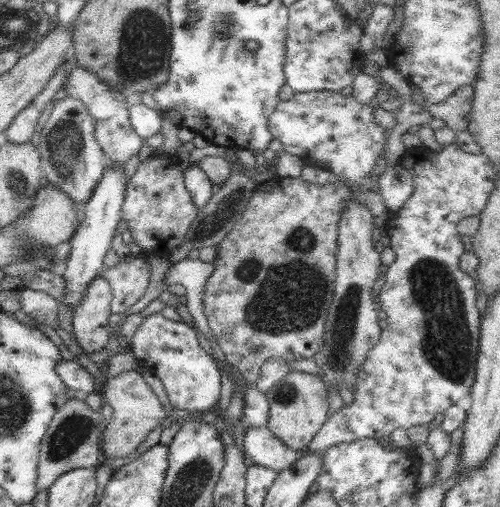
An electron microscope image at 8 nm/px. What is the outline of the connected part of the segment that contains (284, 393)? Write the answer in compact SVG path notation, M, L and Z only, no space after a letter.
M296 370L290 371L266 394L269 402L267 427L288 448L296 452L304 452L329 416L328 394L325 382L316 375Z

